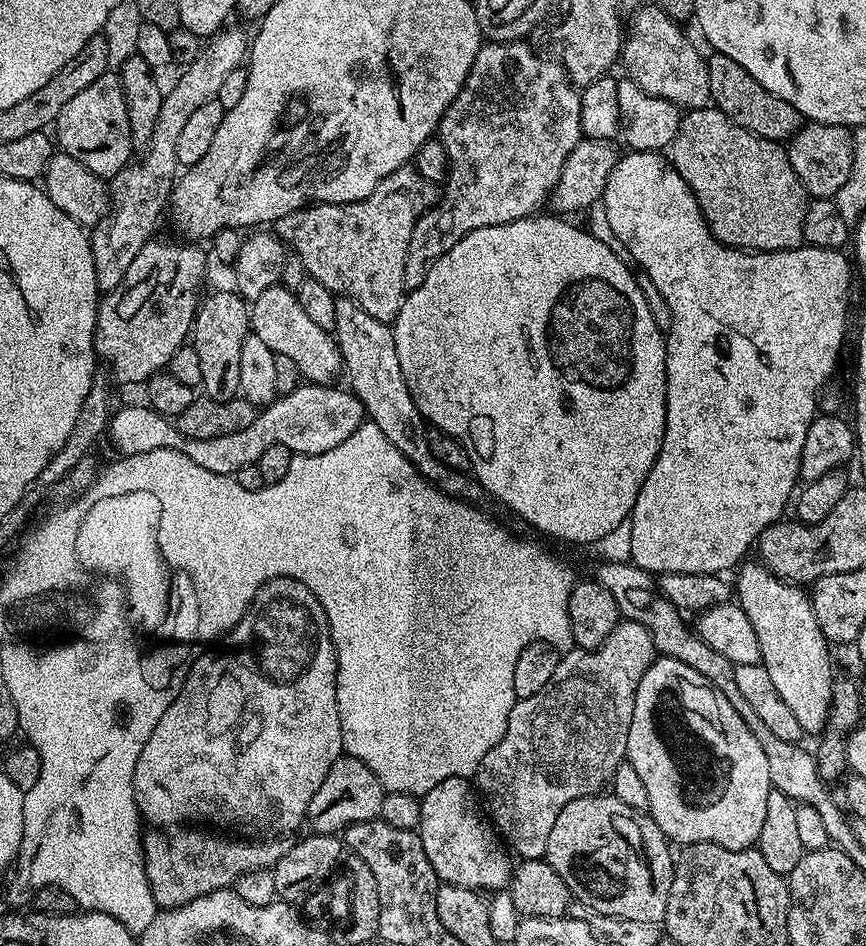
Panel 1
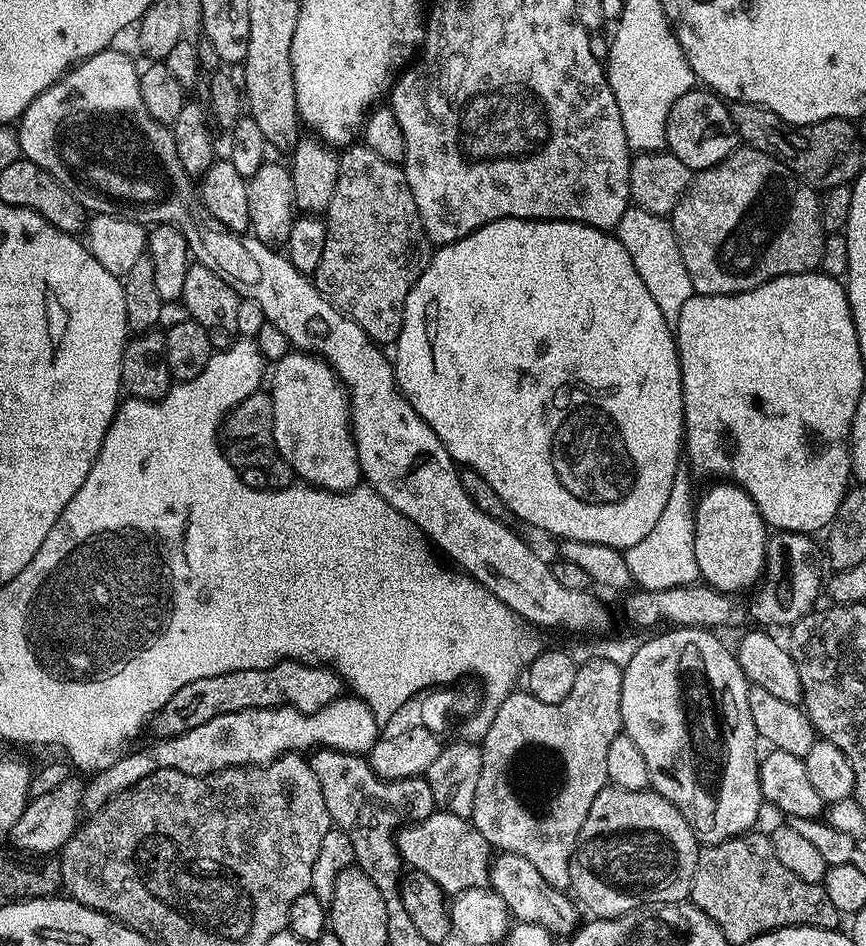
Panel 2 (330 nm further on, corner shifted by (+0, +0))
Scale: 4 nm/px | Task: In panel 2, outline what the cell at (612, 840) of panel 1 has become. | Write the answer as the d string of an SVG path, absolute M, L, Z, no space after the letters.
M605 786L590 802L590 814L570 858L570 892L593 917L605 920L649 904L678 904L689 899L701 843L680 812L680 807L654 790L622 790Z

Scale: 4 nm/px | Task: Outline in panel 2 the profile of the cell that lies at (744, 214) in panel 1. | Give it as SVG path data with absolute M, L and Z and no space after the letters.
M738 146L725 160L718 162L718 166L708 168L705 172L695 173L691 184L688 185L688 191L678 201L670 217L672 229L678 238L678 250L682 250L682 262L686 262L686 270L690 274L693 293L697 296L733 296L739 292L754 290L779 276L819 269L826 235L824 224L820 220L820 201L821 197L815 191L810 190L809 185L805 184L800 177L794 176L780 160L774 159L762 150L754 150L747 146Z

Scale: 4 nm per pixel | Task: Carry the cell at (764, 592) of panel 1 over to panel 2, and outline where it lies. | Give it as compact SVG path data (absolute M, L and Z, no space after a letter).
M716 482L701 496L699 493L694 515L694 558L698 558L700 580L729 594L755 589L764 574L764 555L768 549L770 529L750 494L746 494L746 490L735 482Z

